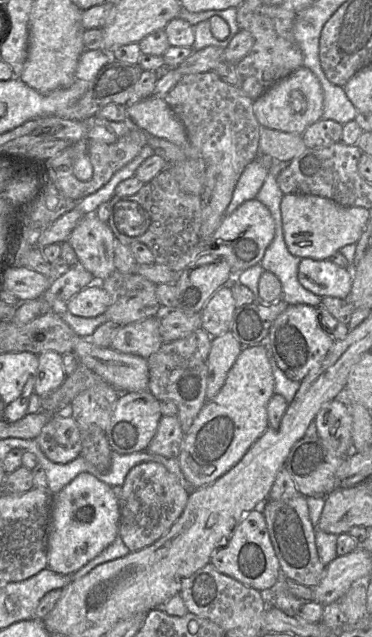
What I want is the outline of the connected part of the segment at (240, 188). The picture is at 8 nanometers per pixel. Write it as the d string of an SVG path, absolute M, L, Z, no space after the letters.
M256 158L245 167L235 186L231 201L225 210L224 217L234 212L245 201L256 198L273 161L276 160Z

